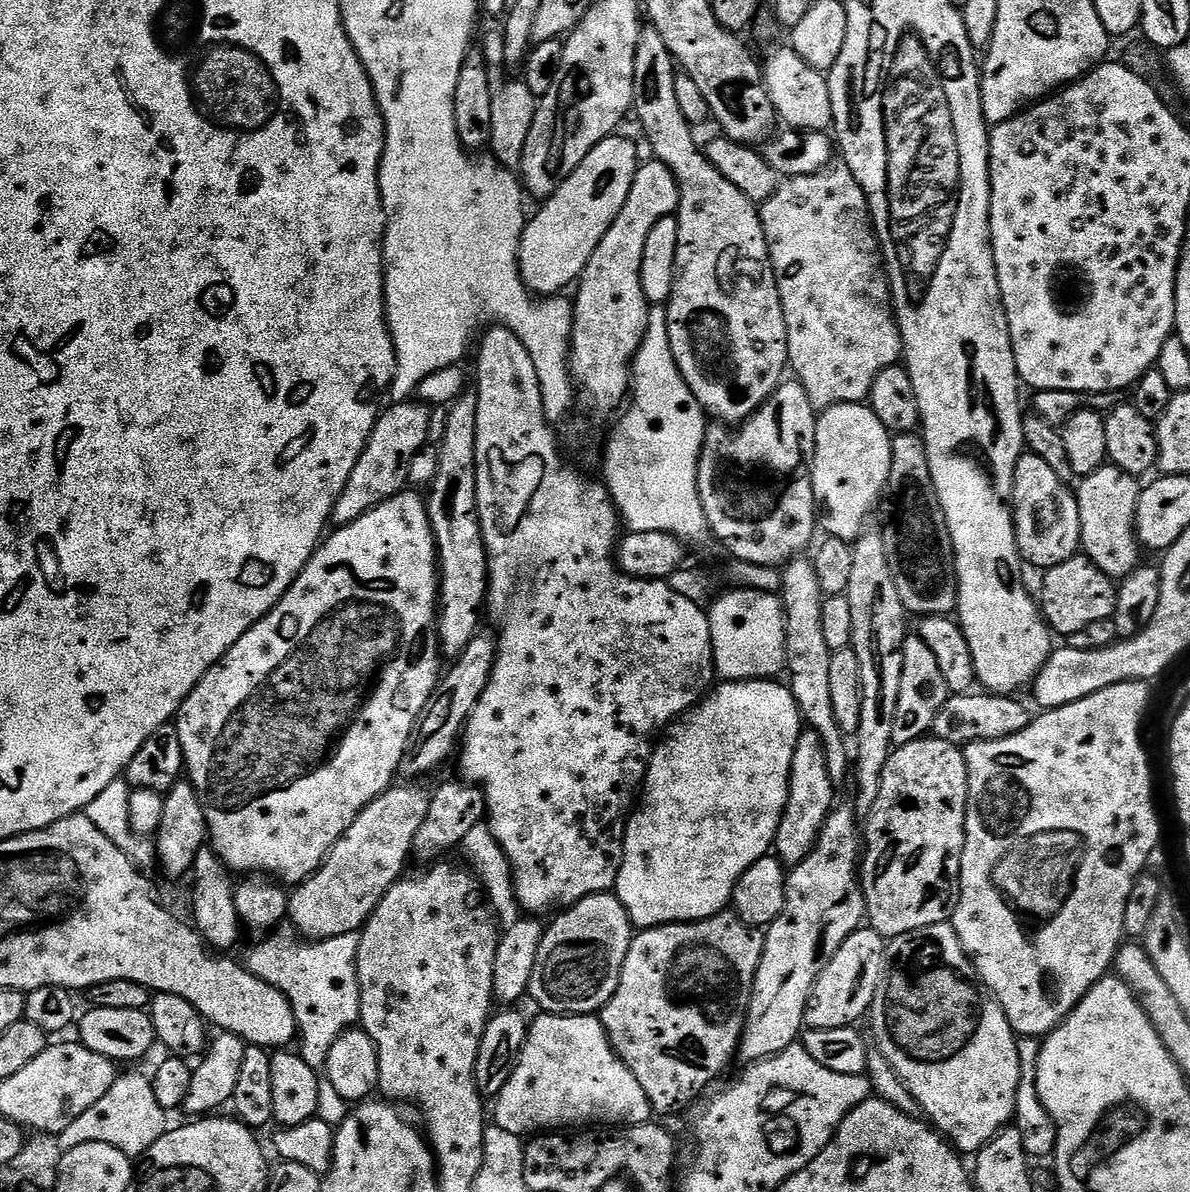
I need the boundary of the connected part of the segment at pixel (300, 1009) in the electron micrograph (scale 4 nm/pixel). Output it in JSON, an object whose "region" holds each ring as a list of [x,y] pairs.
{"region":[[[355,932],[338,938],[305,942],[272,934],[248,952],[246,967],[262,982],[278,989],[290,1002],[298,1029],[298,1051],[318,1074],[323,1073],[330,1046],[360,1019],[360,987],[356,955],[360,937]]]}

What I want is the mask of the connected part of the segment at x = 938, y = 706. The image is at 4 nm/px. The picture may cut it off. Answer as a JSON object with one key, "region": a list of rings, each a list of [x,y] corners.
{"region":[[[909,635],[902,650],[902,686],[898,686],[898,710],[894,710],[893,745],[909,744],[921,739],[931,729],[938,710],[942,710],[949,695],[934,652],[926,646],[920,635]]]}

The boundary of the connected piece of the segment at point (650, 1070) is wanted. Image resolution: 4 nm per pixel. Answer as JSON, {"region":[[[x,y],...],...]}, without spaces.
{"region":[[[728,910],[705,920],[691,920],[688,924],[659,924],[656,928],[646,928],[633,935],[630,946],[626,950],[626,962],[622,966],[618,990],[614,990],[610,1002],[604,1004],[598,1015],[612,1044],[612,1049],[616,1052],[616,1057],[630,1070],[630,1074],[634,1074],[634,1078],[638,1078],[638,1086],[646,1090],[646,1098],[650,1102],[653,1113],[674,1111],[679,1104],[686,1103],[695,1092],[700,1092],[707,1084],[714,1083],[727,1070],[732,1056],[734,1060],[740,1046],[740,1033],[744,1030],[744,1018],[748,1010],[752,980],[756,976],[763,949],[764,932]]]}

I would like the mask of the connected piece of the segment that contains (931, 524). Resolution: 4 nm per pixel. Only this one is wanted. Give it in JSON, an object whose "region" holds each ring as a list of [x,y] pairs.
{"region":[[[902,432],[892,436],[890,478],[882,493],[882,512],[883,508],[886,562],[905,609],[917,612],[920,618],[955,613],[956,554],[952,551],[952,532],[938,502],[926,446],[919,435]]]}

